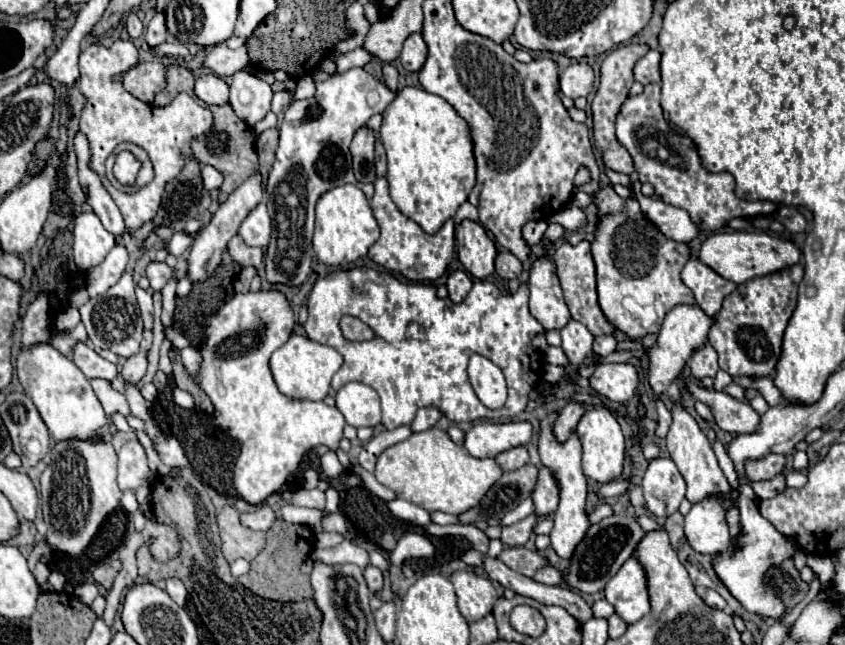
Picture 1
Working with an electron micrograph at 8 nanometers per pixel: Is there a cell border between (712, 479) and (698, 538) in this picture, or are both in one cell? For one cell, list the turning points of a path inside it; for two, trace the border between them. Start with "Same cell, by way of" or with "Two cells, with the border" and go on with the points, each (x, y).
Two cells, with the border (693, 504), (700, 503), (706, 498), (722, 498), (722, 504), (725, 508), (725, 519), (727, 520), (731, 536), (729, 552)

